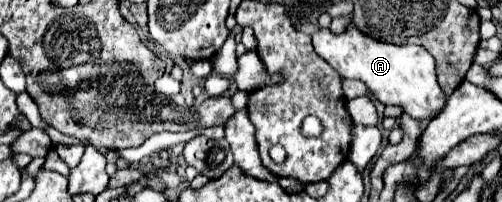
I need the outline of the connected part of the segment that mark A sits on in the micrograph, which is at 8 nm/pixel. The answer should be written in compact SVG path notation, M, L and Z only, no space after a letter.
M348 25L348 29L340 35L334 35L330 29L318 29L312 35L312 45L316 53L344 79L364 81L380 103L400 105L414 119L426 119L440 113L446 103L446 97L436 81L434 57L420 49L420 45L392 45L376 41L356 29L356 25Z

